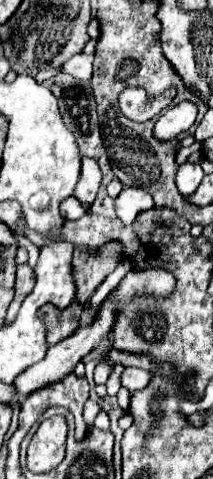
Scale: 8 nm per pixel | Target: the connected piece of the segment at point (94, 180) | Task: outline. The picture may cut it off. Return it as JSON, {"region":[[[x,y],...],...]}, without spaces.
{"region":[[[83,157],[79,183],[75,187],[75,197],[83,205],[91,205],[95,201],[95,195],[97,195],[99,187],[101,187],[101,169],[99,169],[97,161],[91,159],[91,157]]]}

